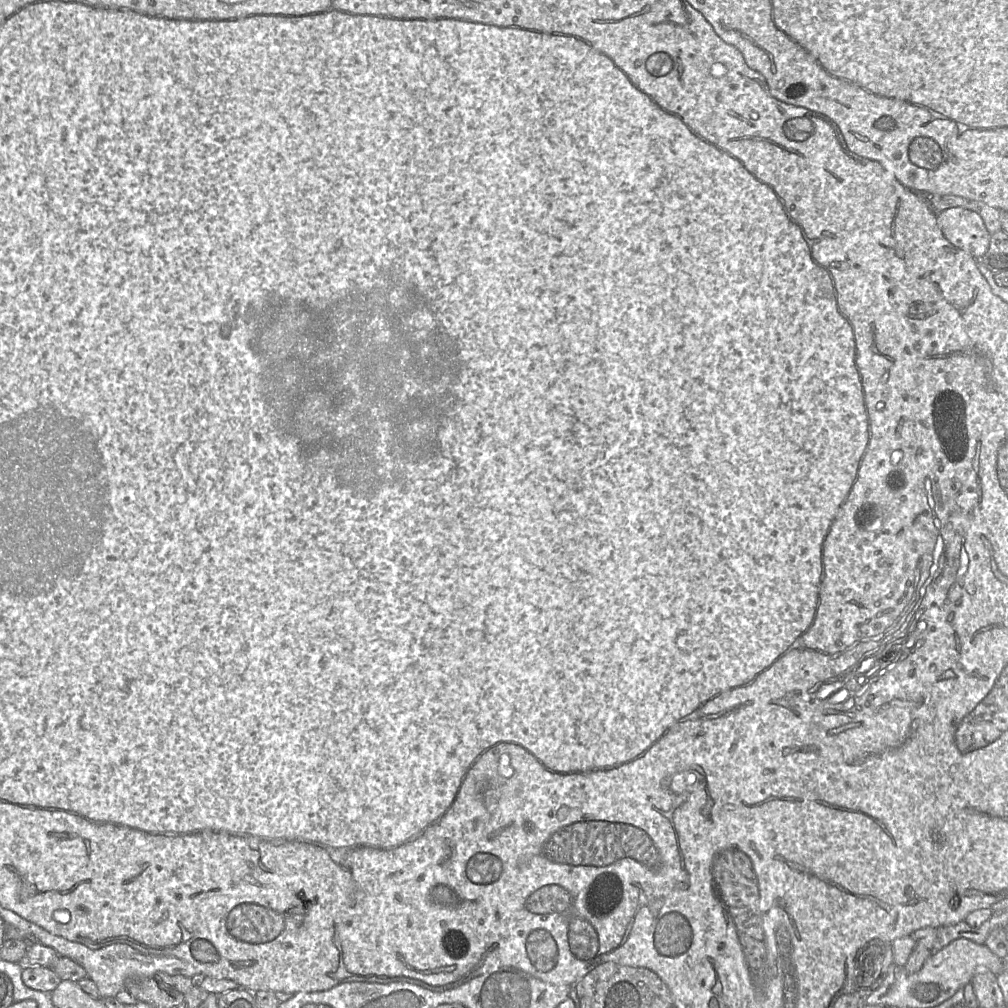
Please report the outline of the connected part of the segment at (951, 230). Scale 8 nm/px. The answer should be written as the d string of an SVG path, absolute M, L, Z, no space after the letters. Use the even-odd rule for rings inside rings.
M952 207L937 213L937 220L942 233L954 246L968 252L978 261L987 252L991 234L977 212Z

